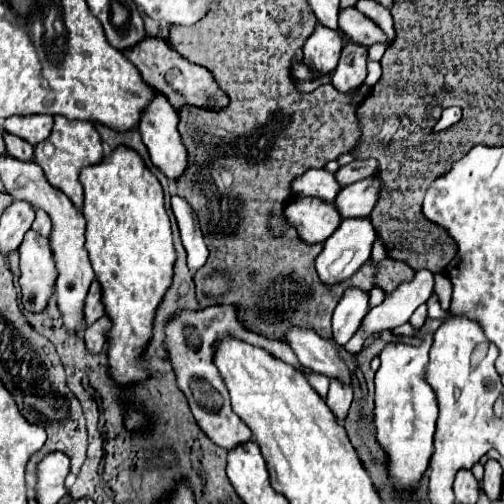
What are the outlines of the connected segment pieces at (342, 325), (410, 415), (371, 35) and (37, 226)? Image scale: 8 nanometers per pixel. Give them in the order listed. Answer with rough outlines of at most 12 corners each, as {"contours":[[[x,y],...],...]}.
{"contours":[[[349,287],[333,311],[333,339],[345,345],[369,313],[369,293]],[[387,343],[375,373],[377,439],[401,489],[433,453],[437,403],[421,347]],[[355,7],[339,11],[339,29],[359,45],[385,33]],[[35,209],[33,229],[43,237],[51,233],[51,219],[43,209]]]}

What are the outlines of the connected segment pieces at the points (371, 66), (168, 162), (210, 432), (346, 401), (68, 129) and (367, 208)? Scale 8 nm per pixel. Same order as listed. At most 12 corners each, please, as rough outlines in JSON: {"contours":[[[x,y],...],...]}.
{"contours":[[[377,61],[367,63],[365,85],[373,87],[381,79],[381,65]],[[155,91],[137,129],[169,179],[187,167],[177,111]],[[231,305],[181,309],[165,351],[203,433],[251,439],[213,363],[231,333],[299,369],[291,347],[239,323]],[[331,379],[327,405],[345,419],[353,401],[351,385]],[[55,117],[35,145],[47,181],[81,209],[79,171],[103,159],[91,121]],[[379,179],[343,187],[333,203],[343,219],[369,217]]]}

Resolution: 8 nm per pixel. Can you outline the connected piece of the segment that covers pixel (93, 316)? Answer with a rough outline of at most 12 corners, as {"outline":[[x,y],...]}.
{"outline":[[91,283],[85,301],[87,325],[105,315],[101,301],[101,285]]}

